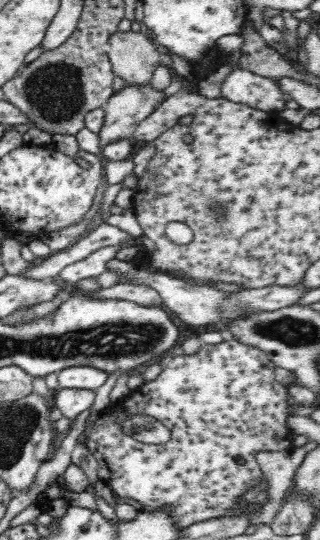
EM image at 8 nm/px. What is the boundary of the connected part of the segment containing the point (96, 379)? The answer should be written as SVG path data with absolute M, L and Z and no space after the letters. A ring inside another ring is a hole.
M74 366L63 369L58 374L58 389L97 390L109 376L109 373L91 366Z

